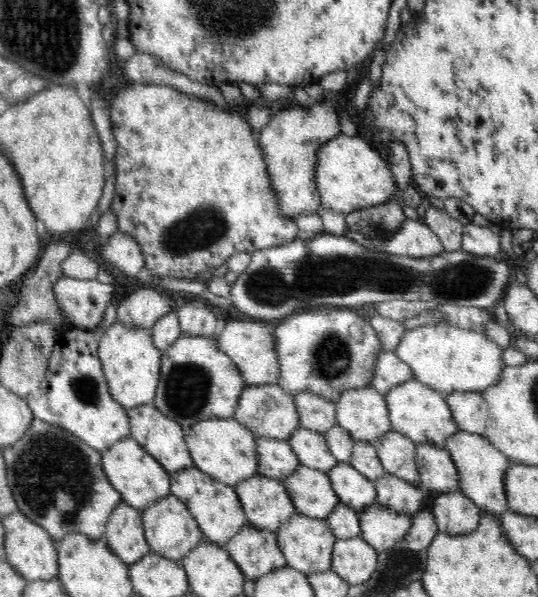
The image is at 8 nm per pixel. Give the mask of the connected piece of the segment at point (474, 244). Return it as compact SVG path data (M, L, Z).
M469 223L463 227L462 251L479 257L494 257L501 253L500 236L486 226Z

